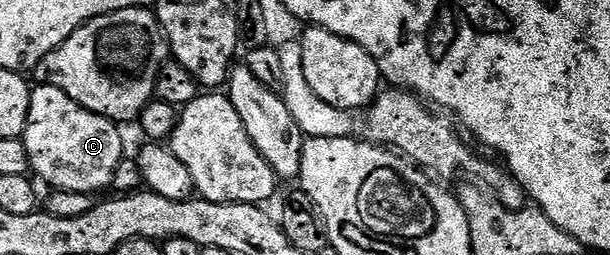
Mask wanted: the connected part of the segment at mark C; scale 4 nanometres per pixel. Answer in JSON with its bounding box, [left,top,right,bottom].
[21,83,123,195]

